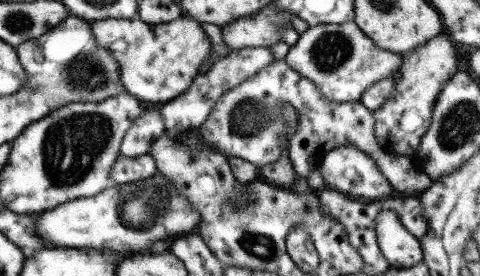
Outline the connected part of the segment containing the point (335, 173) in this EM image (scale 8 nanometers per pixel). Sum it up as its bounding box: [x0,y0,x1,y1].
[321,146,396,199]

